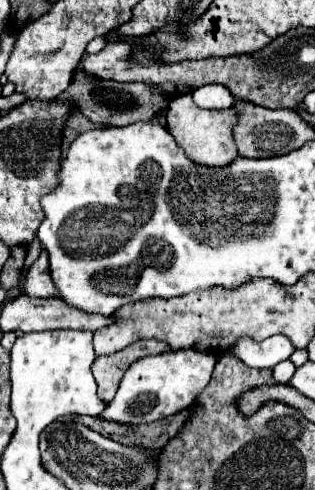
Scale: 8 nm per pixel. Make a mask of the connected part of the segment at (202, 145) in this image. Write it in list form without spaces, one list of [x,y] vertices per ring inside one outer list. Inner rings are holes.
[[[191,94],[175,96],[175,100],[169,102],[167,112],[167,130],[171,136],[181,144],[185,154],[203,166],[227,166],[237,158],[237,148],[233,140],[233,126],[237,124],[237,110],[203,110],[199,108]]]

